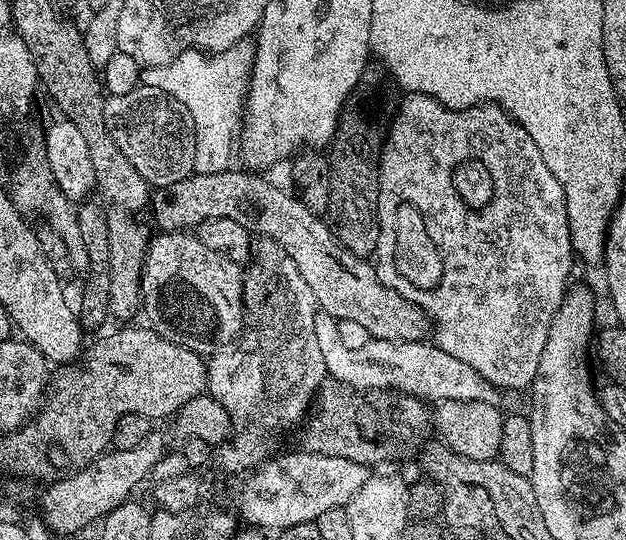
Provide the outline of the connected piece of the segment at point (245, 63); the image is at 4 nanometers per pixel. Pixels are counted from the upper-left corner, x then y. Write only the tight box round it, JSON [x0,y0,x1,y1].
[140,41,255,175]

